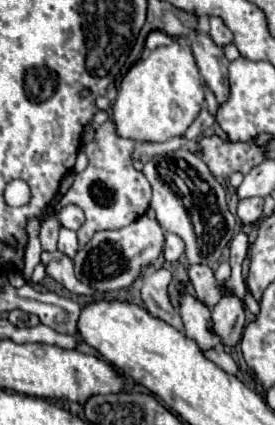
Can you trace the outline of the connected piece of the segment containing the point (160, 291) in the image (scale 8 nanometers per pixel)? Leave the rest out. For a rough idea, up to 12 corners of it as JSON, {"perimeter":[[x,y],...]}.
{"perimeter":[[171,272],[143,276],[141,298],[151,316],[183,330],[169,298]]}

